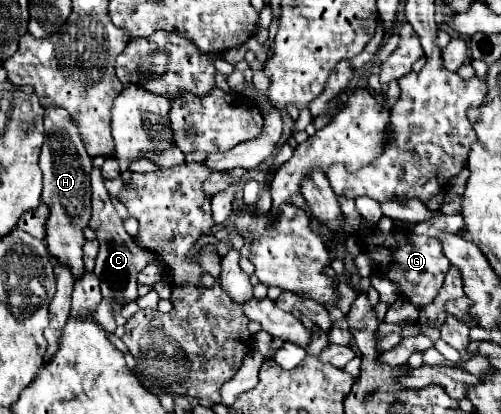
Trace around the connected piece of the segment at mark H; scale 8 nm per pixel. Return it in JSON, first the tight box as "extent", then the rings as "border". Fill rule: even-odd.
{"extent":[40,107,92,279],"border":[[[60,107],[46,109],[44,117],[46,139],[40,153],[40,169],[42,169],[42,203],[50,207],[50,219],[46,223],[46,245],[50,253],[64,265],[72,269],[72,275],[78,279],[84,273],[82,261],[82,245],[84,235],[82,229],[90,219],[90,171],[92,159],[88,157],[78,127],[70,121],[68,111]]]}

